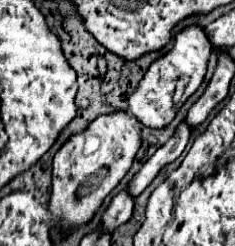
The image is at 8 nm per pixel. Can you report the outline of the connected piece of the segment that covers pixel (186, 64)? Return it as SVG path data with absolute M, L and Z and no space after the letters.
M194 25L178 33L174 49L150 65L150 69L138 83L136 91L128 97L128 113L134 115L144 127L150 129L166 127L174 119L176 111L186 103L186 99L200 87L206 73L208 57L210 57L210 43L204 29Z

